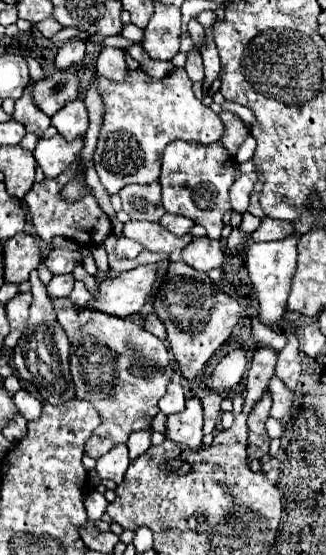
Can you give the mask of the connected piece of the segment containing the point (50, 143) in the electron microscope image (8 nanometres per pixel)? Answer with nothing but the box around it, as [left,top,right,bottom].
[34,135,82,179]

